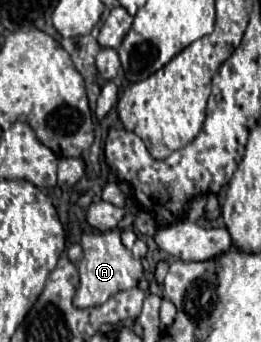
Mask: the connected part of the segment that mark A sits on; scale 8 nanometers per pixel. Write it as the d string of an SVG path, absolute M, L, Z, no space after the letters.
M109 230L109 232L85 232L81 238L81 248L83 248L83 258L79 260L79 276L81 284L77 288L77 294L73 298L75 308L91 308L105 304L115 292L119 290L129 290L135 288L143 276L143 266L141 260L133 258L131 250L127 250L121 244L121 232L119 230Z

